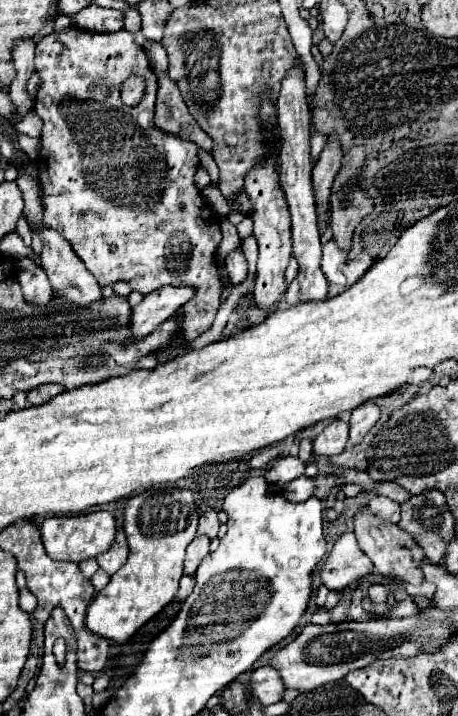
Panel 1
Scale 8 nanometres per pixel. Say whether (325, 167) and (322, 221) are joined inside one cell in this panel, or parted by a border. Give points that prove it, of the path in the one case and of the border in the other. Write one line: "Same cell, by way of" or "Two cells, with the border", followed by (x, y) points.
Same cell, by way of (322, 194)

